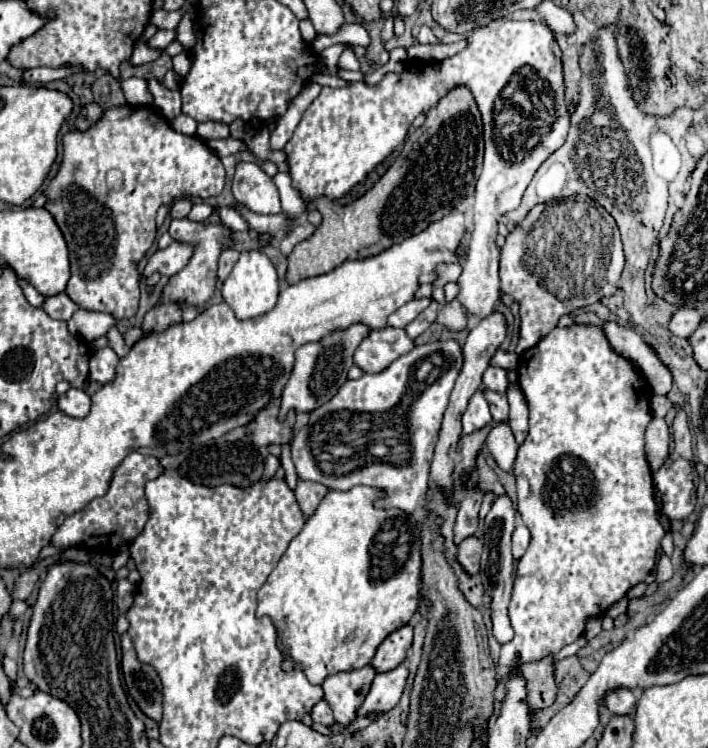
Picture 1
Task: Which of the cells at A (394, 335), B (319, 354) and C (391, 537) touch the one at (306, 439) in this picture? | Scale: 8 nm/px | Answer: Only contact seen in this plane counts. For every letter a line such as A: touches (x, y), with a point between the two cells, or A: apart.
A: touches (391, 362)
B: touches (330, 397)
C: touches (374, 499)

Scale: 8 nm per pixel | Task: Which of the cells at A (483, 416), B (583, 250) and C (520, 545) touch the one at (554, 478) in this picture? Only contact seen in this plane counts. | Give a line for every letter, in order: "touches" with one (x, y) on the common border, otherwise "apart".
A: apart
B: touches (538, 341)
C: touches (529, 539)

